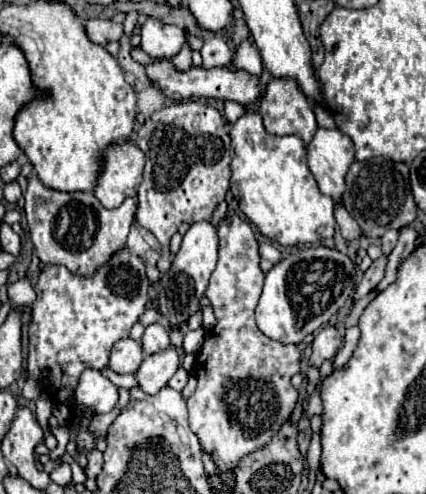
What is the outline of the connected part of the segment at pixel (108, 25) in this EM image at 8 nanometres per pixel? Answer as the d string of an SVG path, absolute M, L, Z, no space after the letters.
M89 19L85 23L85 33L93 43L105 45L109 41L119 41L123 35L123 25L113 23L111 19Z

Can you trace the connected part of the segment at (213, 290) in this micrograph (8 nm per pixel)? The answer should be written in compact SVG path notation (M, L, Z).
M239 215L225 217L217 227L219 237L219 261L211 275L207 297L213 305L217 325L209 333L207 341L201 349L201 359L197 359L197 389L187 399L189 409L189 425L191 431L199 437L203 449L211 455L213 463L219 471L233 471L237 463L249 453L265 447L273 435L285 425L297 405L297 389L291 385L291 377L299 373L301 353L297 345L285 345L265 337L255 323L255 305L261 295L261 287L265 281L265 273L259 267L259 247L253 235L253 229Z

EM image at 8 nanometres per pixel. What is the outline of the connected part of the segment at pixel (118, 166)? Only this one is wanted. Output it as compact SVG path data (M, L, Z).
M127 141L123 145L111 145L103 157L103 169L93 195L107 209L119 207L127 197L137 195L137 187L143 177L145 155Z

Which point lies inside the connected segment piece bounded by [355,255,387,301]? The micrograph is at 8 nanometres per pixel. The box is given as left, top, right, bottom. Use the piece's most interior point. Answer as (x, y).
(374, 274)

